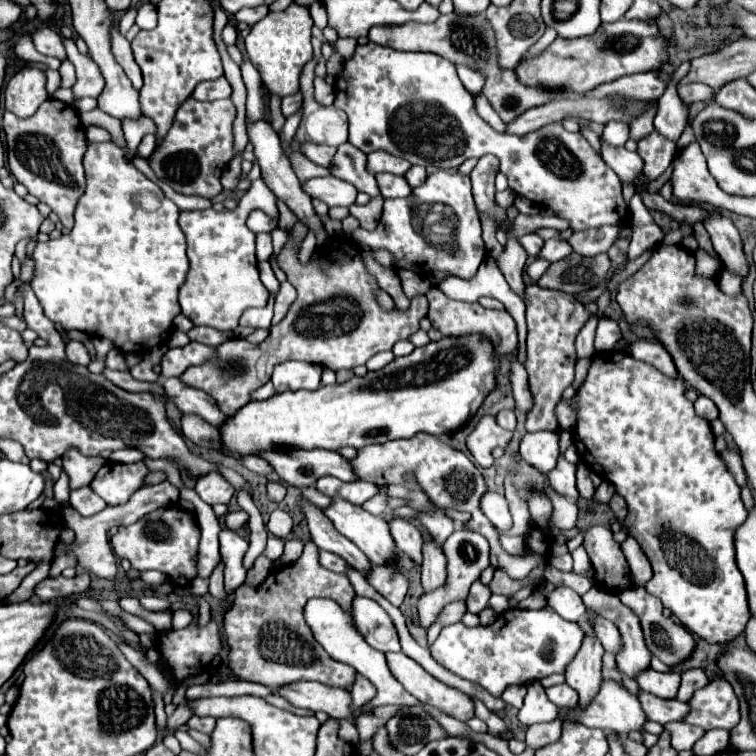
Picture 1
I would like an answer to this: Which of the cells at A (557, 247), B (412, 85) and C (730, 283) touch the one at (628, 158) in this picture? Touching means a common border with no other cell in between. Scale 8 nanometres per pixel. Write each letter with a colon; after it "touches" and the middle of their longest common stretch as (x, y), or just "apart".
A: apart
B: touches (609, 167)
C: apart

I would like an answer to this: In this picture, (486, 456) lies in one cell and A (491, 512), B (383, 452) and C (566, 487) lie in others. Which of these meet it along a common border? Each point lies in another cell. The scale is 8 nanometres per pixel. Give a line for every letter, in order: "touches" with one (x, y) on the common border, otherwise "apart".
A: apart
B: touches (477, 465)
C: apart

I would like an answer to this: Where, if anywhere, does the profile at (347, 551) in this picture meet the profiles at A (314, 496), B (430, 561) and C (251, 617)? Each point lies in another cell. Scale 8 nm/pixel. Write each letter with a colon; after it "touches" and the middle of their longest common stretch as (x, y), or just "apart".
A: touches (312, 503)
B: apart
C: touches (315, 544)

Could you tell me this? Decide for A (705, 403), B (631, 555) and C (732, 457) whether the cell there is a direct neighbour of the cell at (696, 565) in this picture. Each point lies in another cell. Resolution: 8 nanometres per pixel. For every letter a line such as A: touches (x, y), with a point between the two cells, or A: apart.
A: touches (700, 415)
B: touches (645, 557)
C: touches (730, 470)

